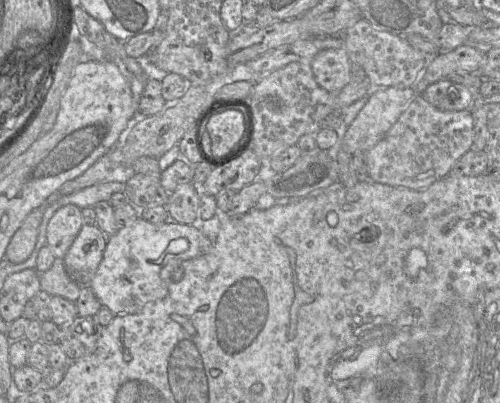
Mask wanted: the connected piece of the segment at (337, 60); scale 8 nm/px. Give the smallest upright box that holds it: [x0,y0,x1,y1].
[311,48,351,92]

